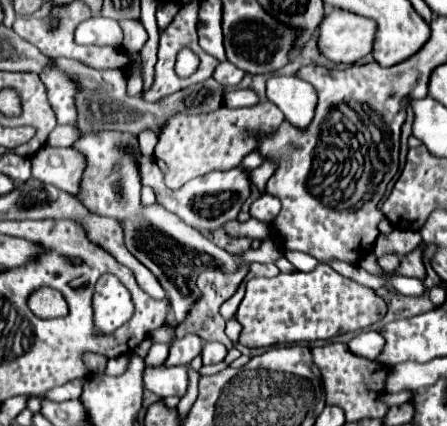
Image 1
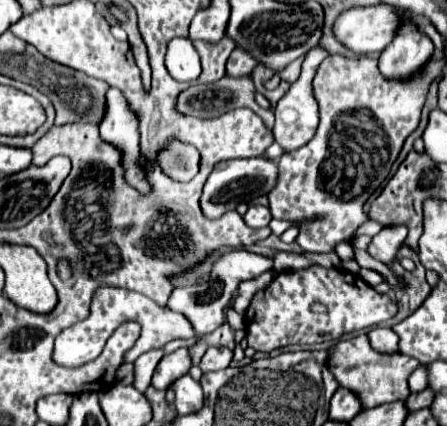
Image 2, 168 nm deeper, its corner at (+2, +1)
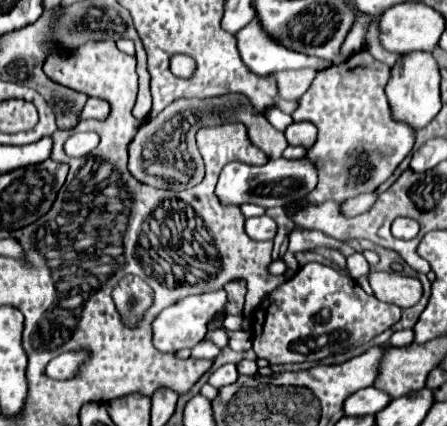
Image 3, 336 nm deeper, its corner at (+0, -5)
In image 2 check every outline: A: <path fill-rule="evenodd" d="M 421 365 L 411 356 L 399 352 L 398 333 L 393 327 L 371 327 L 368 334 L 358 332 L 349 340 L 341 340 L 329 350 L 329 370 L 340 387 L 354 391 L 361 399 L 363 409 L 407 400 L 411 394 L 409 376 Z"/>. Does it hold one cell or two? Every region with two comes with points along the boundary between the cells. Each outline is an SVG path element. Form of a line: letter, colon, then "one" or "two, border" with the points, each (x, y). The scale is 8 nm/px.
A: two, border (367, 334), (369, 343), (377, 351), (386, 353), (398, 352)

